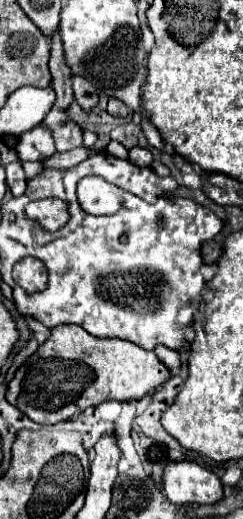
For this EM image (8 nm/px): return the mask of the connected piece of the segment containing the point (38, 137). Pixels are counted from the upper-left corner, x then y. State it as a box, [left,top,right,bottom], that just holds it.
[16,123,56,161]

